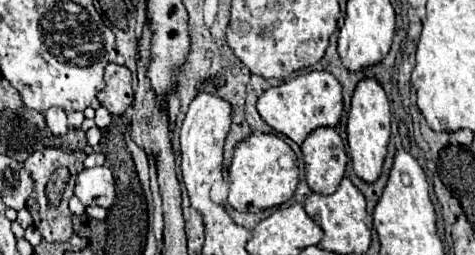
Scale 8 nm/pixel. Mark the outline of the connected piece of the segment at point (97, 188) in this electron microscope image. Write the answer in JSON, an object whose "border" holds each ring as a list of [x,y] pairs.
{"border":[[[96,166],[90,170],[82,170],[76,178],[74,196],[78,196],[84,206],[110,208],[116,198],[112,170],[108,166]]]}

